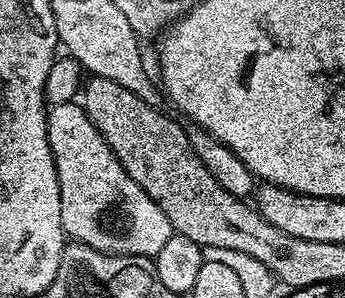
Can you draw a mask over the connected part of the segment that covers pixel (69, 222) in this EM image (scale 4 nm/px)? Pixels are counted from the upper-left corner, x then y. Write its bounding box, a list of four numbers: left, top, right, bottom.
[47,101,173,259]

